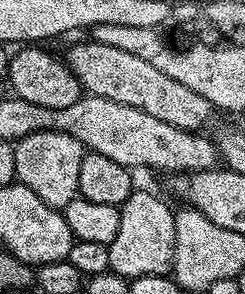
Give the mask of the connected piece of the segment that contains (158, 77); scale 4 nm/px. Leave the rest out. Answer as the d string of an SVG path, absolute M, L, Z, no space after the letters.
M91 40L76 42L68 50L66 65L68 71L80 81L81 91L102 96L102 100L114 100L114 104L138 108L138 112L146 112L165 124L174 124L174 128L200 132L214 115L214 108L206 96L198 96L198 92L186 88L186 84L170 80L166 72L158 72L154 64L133 56L131 52L113 48L111 44Z

